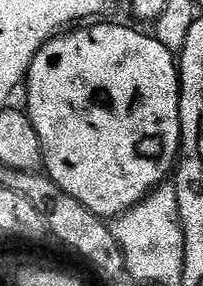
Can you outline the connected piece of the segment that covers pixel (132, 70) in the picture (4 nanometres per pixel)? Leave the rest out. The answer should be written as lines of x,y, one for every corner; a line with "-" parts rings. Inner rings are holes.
96,21
92,30
71,28
50,38
33,56
33,64
25,79
27,103
25,109
31,117
33,128
37,128
37,136
43,149
43,165
48,178
51,178
73,200
81,200
85,208
98,214
104,220
114,219
129,208
133,208
145,195
151,193
157,186
168,181
169,175
176,169
179,151
181,149
181,124
179,123
179,67
176,55
165,44
161,44
150,33
142,34
131,26
118,26
115,22

